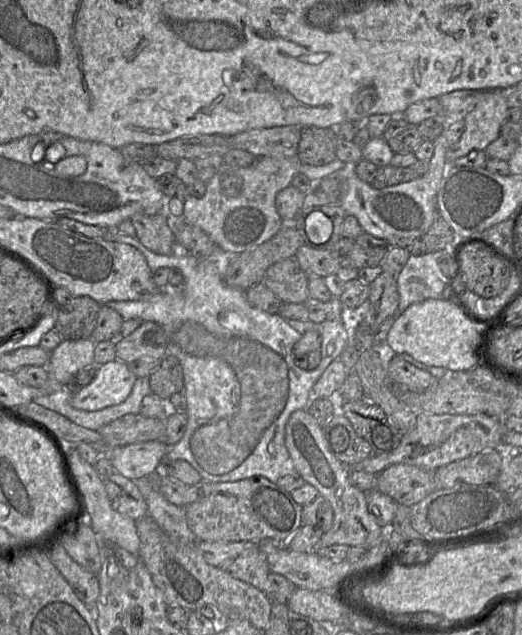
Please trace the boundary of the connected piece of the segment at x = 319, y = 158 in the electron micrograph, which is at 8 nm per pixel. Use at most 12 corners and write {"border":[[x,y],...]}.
{"border":[[303,127],[302,165],[336,159],[336,128]]}

